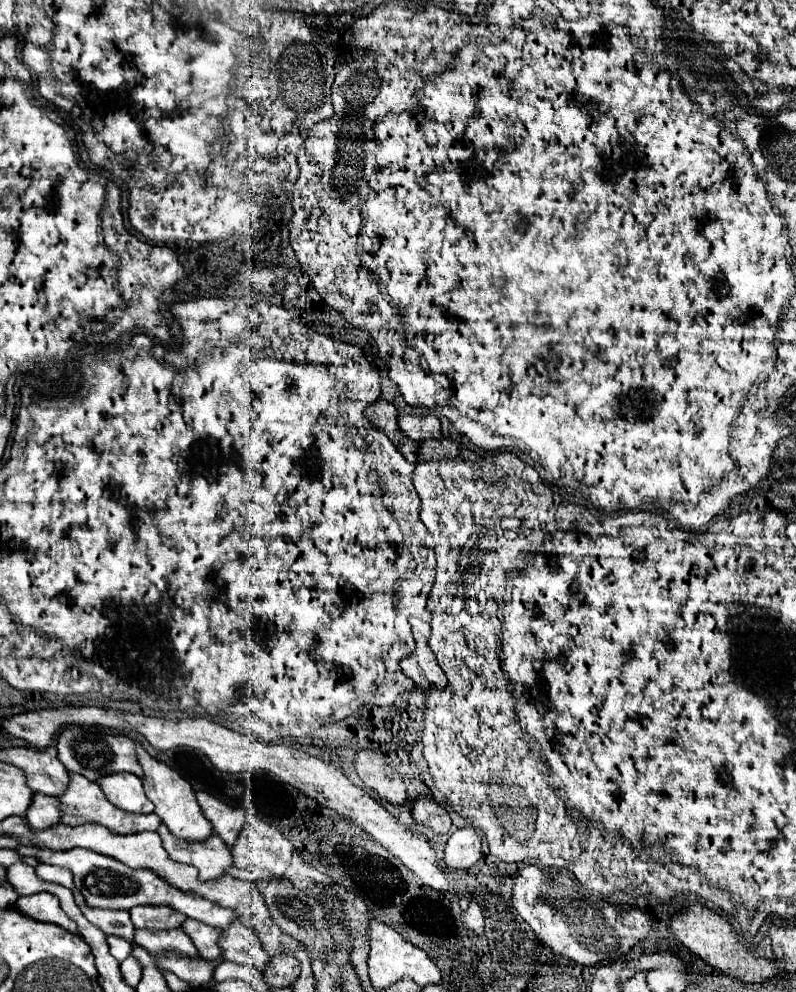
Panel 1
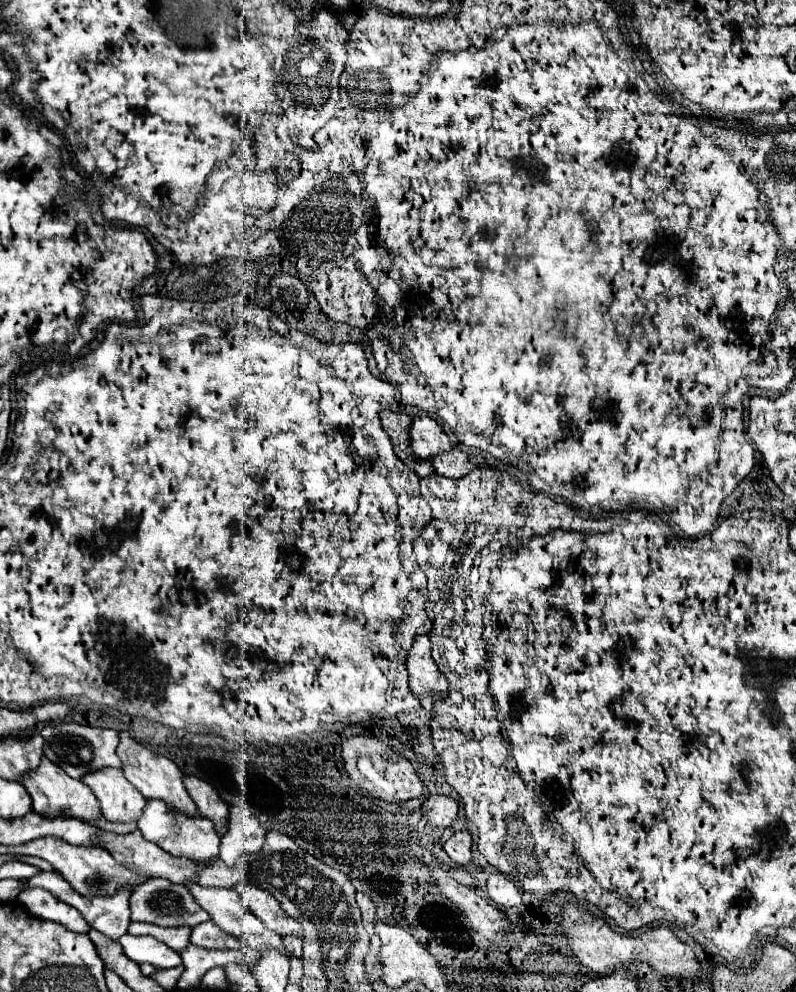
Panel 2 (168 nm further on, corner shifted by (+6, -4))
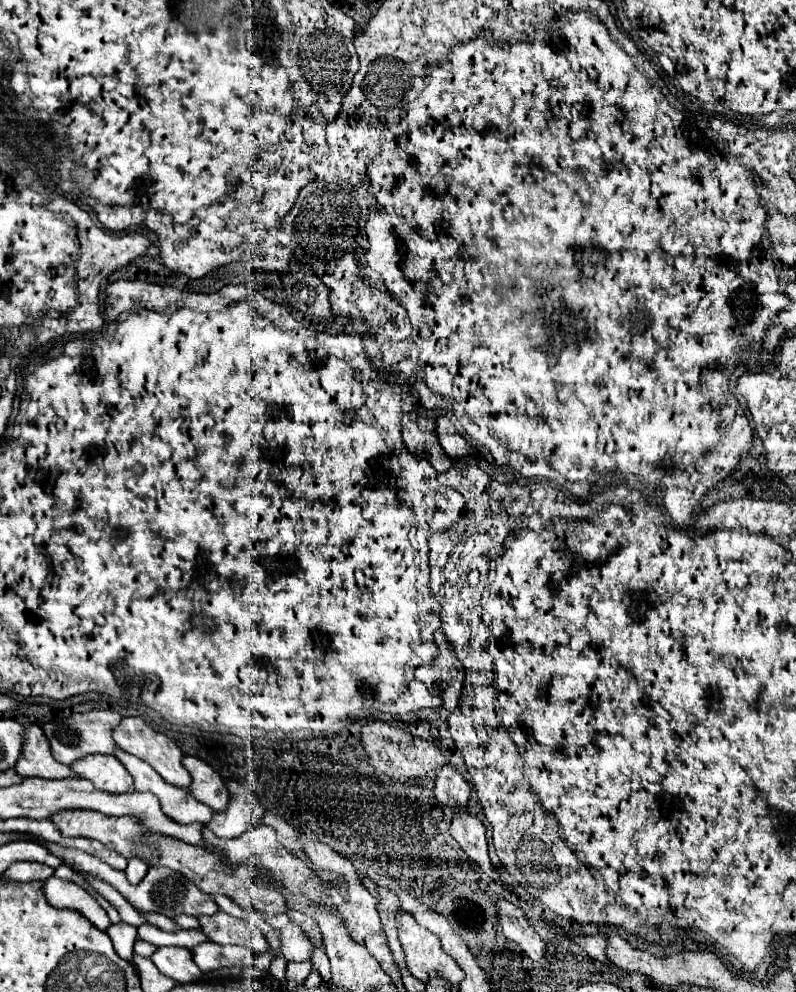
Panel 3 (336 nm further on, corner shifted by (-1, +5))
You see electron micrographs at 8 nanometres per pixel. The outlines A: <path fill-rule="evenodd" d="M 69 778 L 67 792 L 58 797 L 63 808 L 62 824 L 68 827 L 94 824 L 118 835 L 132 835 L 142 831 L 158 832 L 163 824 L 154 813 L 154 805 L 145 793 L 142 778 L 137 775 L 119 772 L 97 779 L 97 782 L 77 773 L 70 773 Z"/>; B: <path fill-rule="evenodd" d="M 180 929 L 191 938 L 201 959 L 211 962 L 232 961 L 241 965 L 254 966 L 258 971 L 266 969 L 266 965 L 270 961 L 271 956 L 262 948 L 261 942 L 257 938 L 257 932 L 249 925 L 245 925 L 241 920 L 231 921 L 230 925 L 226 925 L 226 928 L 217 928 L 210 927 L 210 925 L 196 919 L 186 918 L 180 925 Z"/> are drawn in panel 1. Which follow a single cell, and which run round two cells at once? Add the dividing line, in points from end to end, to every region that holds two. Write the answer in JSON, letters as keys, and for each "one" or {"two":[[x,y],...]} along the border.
{"A":{"two":[[97,782],[106,798],[118,808],[137,813],[153,812]]},"B":{"two":[[222,928],[217,940],[222,959]]}}

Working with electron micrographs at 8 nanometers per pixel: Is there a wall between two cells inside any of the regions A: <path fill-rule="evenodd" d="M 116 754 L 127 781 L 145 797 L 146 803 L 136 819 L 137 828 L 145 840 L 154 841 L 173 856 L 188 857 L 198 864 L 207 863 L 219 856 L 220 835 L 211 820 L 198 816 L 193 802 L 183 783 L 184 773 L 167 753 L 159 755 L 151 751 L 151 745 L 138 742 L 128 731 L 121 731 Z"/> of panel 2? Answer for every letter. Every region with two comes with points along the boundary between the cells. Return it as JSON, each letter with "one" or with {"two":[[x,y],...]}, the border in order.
{"A":{"two":[[146,800],[161,799],[177,811],[197,816]]}}

